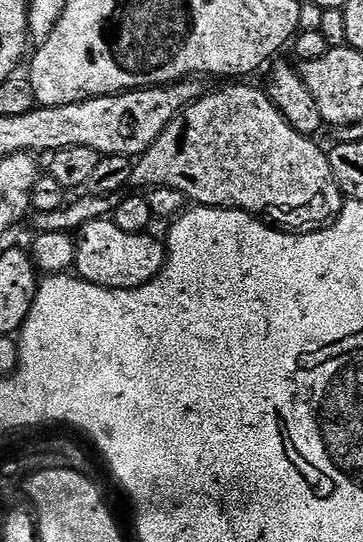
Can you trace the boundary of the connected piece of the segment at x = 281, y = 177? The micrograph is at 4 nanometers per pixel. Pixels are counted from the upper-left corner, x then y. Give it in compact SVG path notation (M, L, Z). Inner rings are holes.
M227 84L216 92L210 92L174 116L146 152L134 161L131 184L140 184L143 190L152 186L172 188L196 205L237 208L279 226L323 226L334 220L343 209L345 197L333 178L328 153L322 152L312 137L301 135L285 122L281 110L273 106L262 87Z

